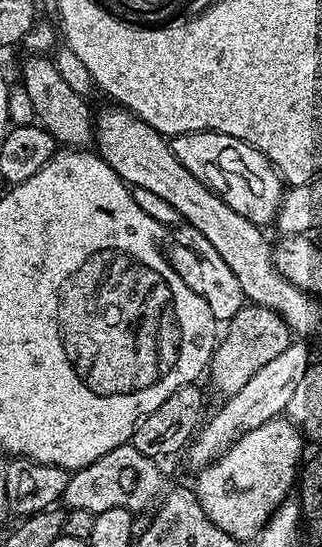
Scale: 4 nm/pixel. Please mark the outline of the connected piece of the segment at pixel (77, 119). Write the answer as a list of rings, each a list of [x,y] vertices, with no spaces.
[[[32,56],[24,66],[24,81],[22,87],[26,95],[30,96],[30,101],[34,106],[34,112],[39,125],[51,132],[57,143],[64,148],[84,148],[93,141],[94,138],[94,110],[88,107],[88,102],[64,79],[64,74],[48,59],[48,56]]]

